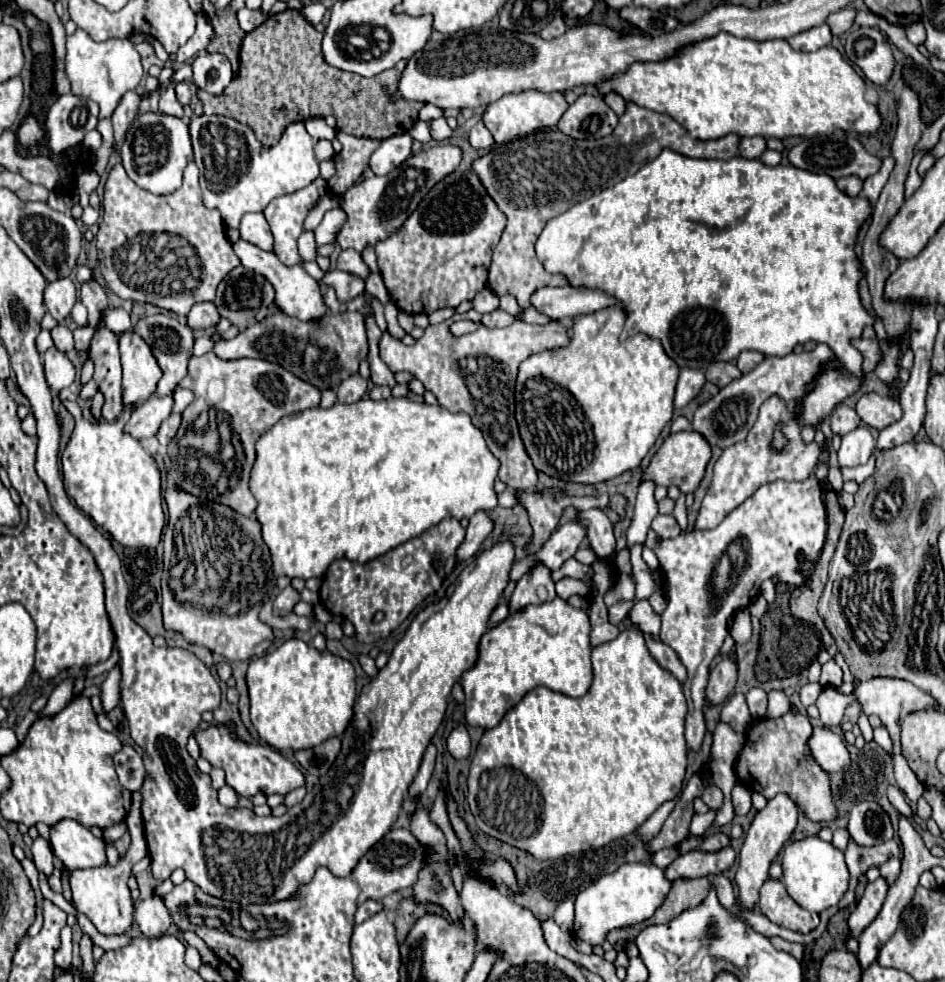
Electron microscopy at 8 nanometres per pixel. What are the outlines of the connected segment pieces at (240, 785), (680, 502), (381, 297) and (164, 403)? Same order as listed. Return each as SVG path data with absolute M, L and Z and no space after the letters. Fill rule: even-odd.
M219 724L219 726L209 726L207 730L195 732L195 740L201 748L201 756L209 760L213 768L221 768L225 772L225 782L231 786L237 796L251 798L257 792L263 792L265 796L269 794L281 794L285 796L287 792L305 786L305 776L303 772L283 758L277 750L261 744L249 744L239 738L235 738L235 728L233 724Z
M681 493L681 496L675 502L673 510L673 516L675 516L675 520L679 522L679 526L681 526L681 530L683 530L683 532L685 532L685 530L687 530L687 526L689 526L689 524L687 524L687 507L685 504L685 497L686 495Z
M371 274L371 276L365 280L365 290L367 290L371 296L375 296L382 305L390 301L383 278L381 278L379 274Z
M153 394L149 400L145 400L137 410L131 414L129 422L125 424L125 432L131 434L133 438L151 438L157 434L161 422L171 414L173 408L173 398L159 398Z

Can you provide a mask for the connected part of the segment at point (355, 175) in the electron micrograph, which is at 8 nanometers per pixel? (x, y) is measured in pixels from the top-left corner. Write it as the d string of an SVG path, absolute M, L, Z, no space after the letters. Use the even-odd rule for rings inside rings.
M343 132L337 134L337 140L343 144L343 150L335 156L337 174L329 180L329 190L337 196L343 196L343 192L369 170L369 156L377 150L381 142L349 136Z

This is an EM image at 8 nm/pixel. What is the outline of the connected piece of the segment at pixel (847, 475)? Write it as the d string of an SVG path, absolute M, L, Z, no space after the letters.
M874 453L865 466L855 466L855 468L841 468L843 472L843 480L855 480L857 484L867 480L871 474L873 474L873 467L875 466L875 460L877 454Z

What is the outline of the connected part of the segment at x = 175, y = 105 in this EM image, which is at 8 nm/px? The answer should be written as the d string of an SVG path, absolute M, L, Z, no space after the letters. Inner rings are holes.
M167 86L165 92L161 92L159 112L163 112L163 114L173 114L173 116L183 116L183 108L181 108L177 96L175 96L173 86Z

